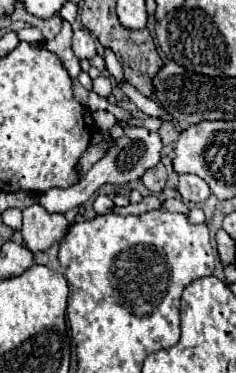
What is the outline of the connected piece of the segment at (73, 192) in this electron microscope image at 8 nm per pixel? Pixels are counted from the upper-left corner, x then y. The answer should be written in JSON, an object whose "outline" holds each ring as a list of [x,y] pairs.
{"outline":[[[124,125],[124,135],[116,141],[116,147],[112,147],[112,151],[108,151],[108,155],[104,155],[100,161],[96,161],[94,167],[76,185],[72,185],[68,189],[50,189],[38,197],[38,203],[48,213],[66,213],[66,211],[86,203],[104,185],[110,185],[110,183],[122,185],[122,183],[140,179],[148,169],[152,169],[160,163],[160,159],[162,159],[160,153],[162,153],[162,137],[156,131],[150,131],[144,127],[134,127],[134,125]]]}

